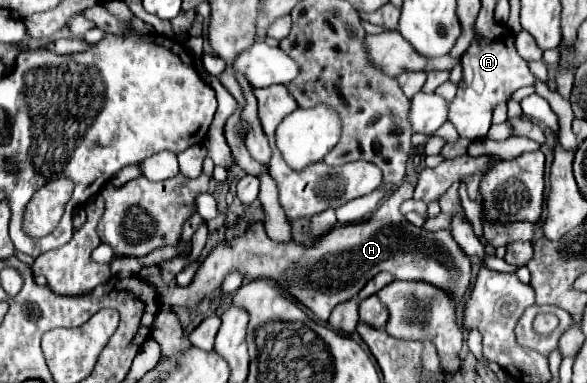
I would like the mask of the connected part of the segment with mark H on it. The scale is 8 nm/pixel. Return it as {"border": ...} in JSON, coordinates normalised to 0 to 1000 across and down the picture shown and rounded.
{"border":[[[685,475],[664,512],[654,517],[651,538],[634,554],[634,564],[613,585],[593,585],[566,601],[542,632],[528,642],[511,642],[508,632],[470,637],[463,632],[450,590],[429,590],[416,616],[399,621],[388,642],[368,642],[341,705],[341,762],[330,742],[310,752],[300,742],[279,742],[273,705],[242,700],[235,721],[245,736],[256,736],[269,757],[269,778],[279,799],[337,799],[334,789],[365,768],[382,721],[395,705],[412,705],[412,715],[426,731],[433,726],[463,726],[474,736],[491,768],[497,768],[511,794],[528,804],[545,841],[555,841],[562,815],[589,783],[610,773],[610,762],[624,747],[630,726],[644,710],[664,710],[678,731],[716,731],[756,757],[773,778],[777,799],[787,794],[801,736],[804,736],[804,695],[797,663],[784,648],[784,637],[770,621],[767,601],[733,606],[705,590],[681,554],[681,533],[705,507],[705,486],[698,475]]]}

